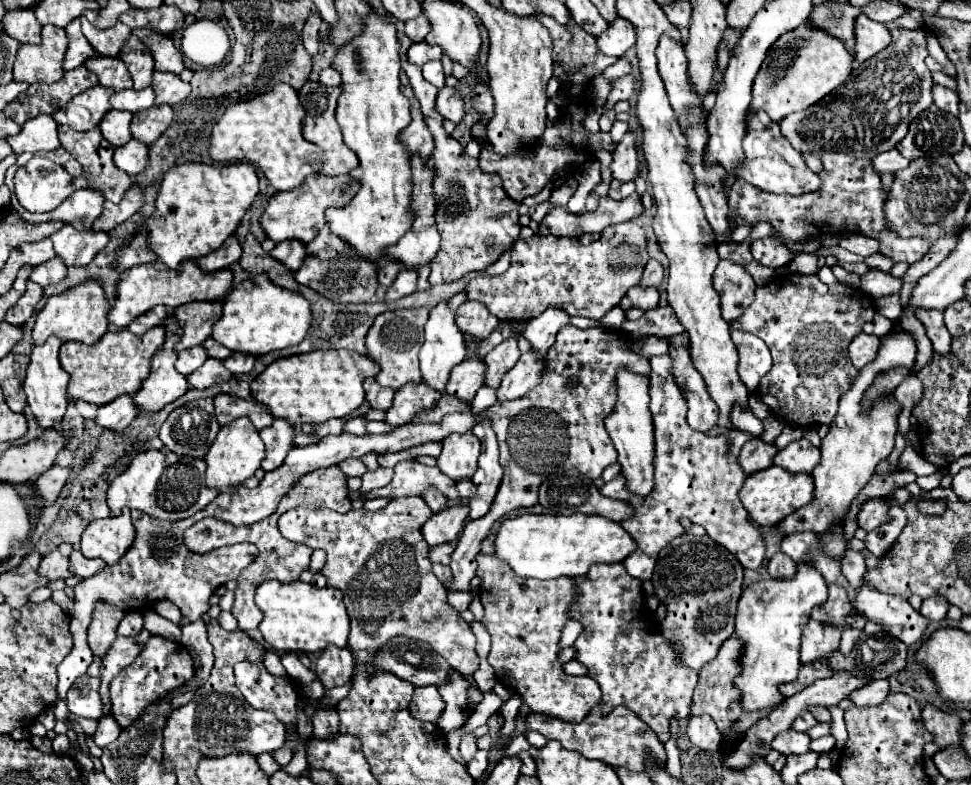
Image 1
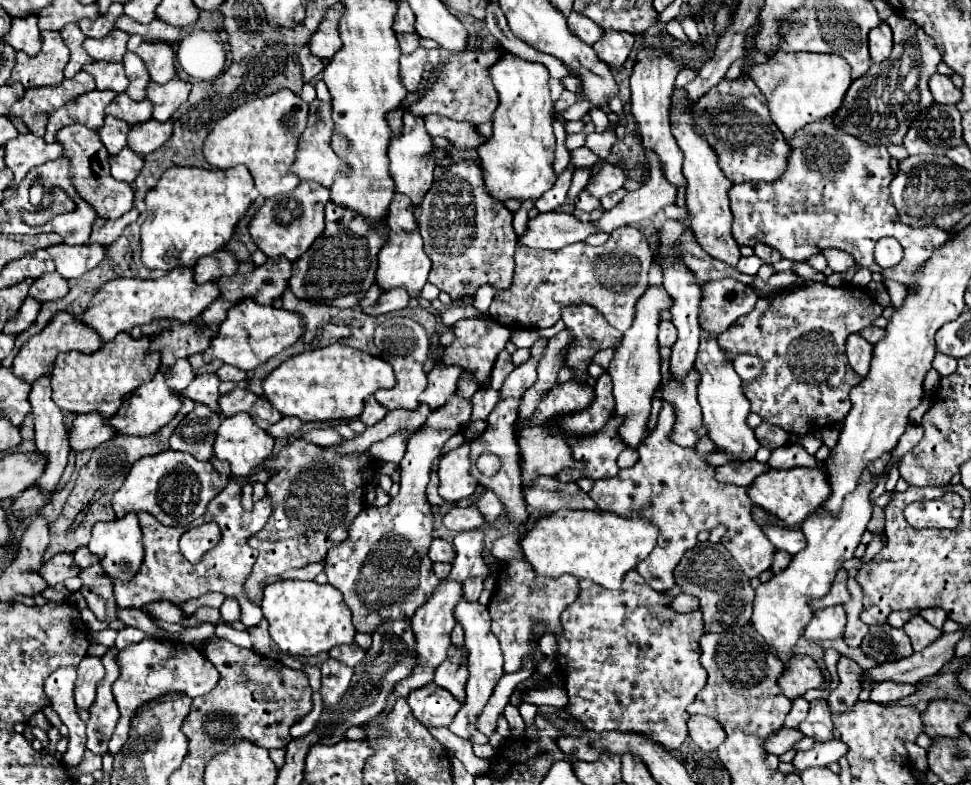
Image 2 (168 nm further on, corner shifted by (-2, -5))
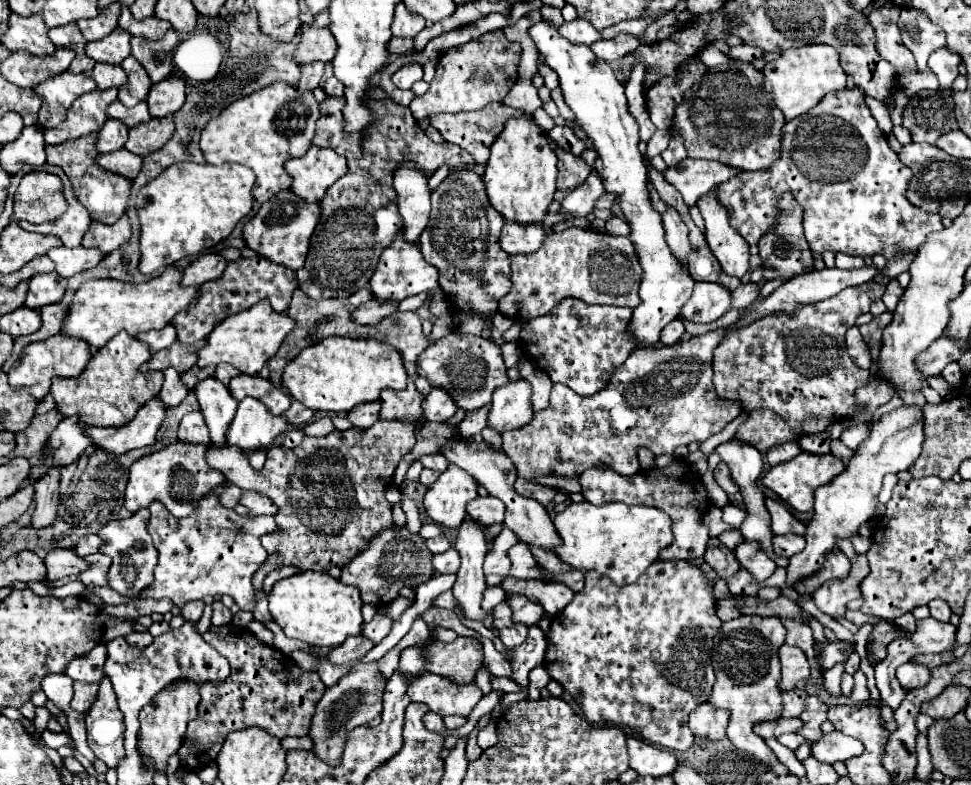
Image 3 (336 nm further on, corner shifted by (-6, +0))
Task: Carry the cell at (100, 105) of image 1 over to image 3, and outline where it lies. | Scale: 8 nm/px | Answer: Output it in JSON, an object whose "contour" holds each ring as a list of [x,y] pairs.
{"contour":[[[94,89],[88,95],[82,95],[72,103],[68,109],[68,117],[60,127],[56,129],[46,129],[44,131],[44,141],[48,145],[58,145],[68,139],[78,139],[88,133],[98,133],[100,127],[104,125],[106,117],[106,107],[116,101],[118,89]]]}

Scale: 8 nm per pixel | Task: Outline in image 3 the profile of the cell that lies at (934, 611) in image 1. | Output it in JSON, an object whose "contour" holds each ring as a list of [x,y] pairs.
{"contour":[[[934,599],[934,601],[928,603],[928,609],[930,609],[930,613],[932,613],[934,619],[938,619],[938,621],[950,621],[952,611],[950,611],[950,607],[948,607],[946,601],[942,601],[942,599]]]}

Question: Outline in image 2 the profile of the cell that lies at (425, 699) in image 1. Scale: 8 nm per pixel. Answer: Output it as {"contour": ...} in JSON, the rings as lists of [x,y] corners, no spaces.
{"contour":[[[434,682],[410,692],[408,704],[416,720],[420,720],[426,728],[450,726],[452,718],[462,706],[452,694],[448,694]]]}

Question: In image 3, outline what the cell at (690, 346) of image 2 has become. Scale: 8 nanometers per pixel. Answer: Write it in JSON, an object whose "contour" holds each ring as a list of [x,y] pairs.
{"contour":[[[666,207],[664,215],[662,215],[662,221],[664,221],[666,241],[668,241],[670,249],[674,251],[674,255],[682,263],[686,263],[686,255],[688,255],[688,249],[690,249],[690,243],[688,243],[688,227],[684,225],[682,217],[678,215],[678,211],[672,209],[672,207]]]}

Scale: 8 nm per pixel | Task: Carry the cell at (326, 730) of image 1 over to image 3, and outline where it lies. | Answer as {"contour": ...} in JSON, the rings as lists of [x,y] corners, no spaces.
{"contour":[[[354,635],[352,639],[346,639],[340,647],[332,649],[328,653],[328,661],[330,663],[352,663],[356,659],[362,659],[370,649],[374,647],[374,643],[368,643],[368,639],[364,639],[364,635]]]}

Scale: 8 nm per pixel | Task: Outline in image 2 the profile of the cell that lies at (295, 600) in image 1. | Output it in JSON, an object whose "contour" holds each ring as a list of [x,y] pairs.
{"contour":[[[300,580],[268,584],[264,588],[264,600],[260,608],[270,624],[270,638],[282,654],[316,656],[320,652],[328,652],[334,646],[352,644],[356,634],[350,610],[342,600],[340,590],[330,584],[320,586],[316,582]]]}

